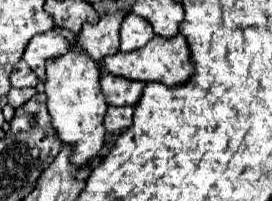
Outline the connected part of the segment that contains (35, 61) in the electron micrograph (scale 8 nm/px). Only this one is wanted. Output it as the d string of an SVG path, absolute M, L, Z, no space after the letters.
M50 30L46 34L38 34L34 36L24 52L24 60L26 64L36 72L36 76L44 82L46 80L46 62L60 58L68 52L70 44L64 36L60 36L56 30Z

